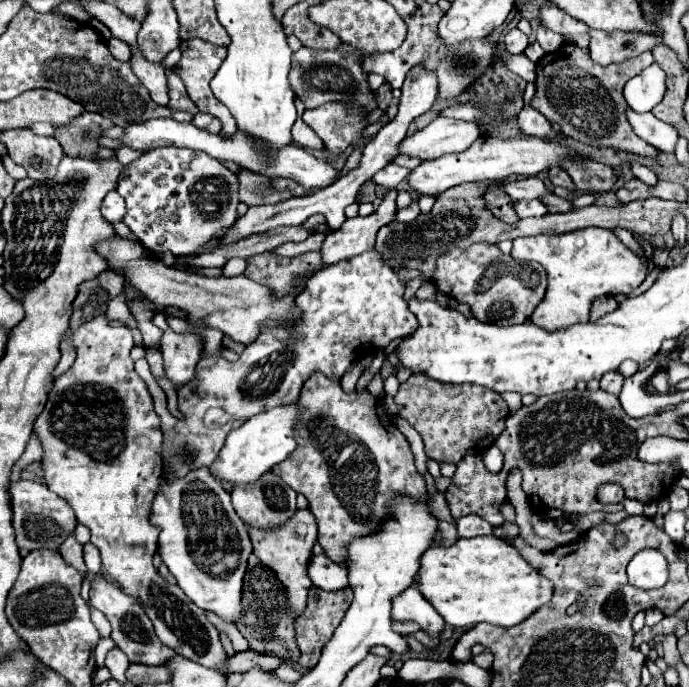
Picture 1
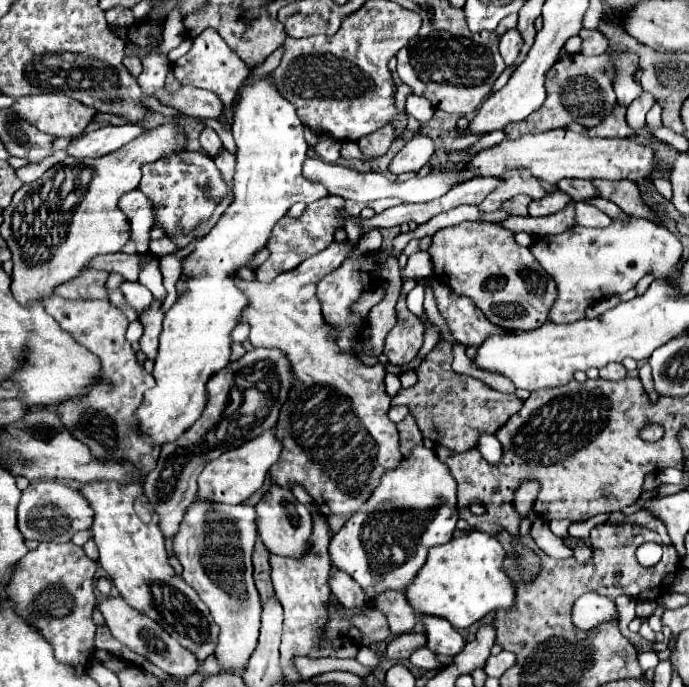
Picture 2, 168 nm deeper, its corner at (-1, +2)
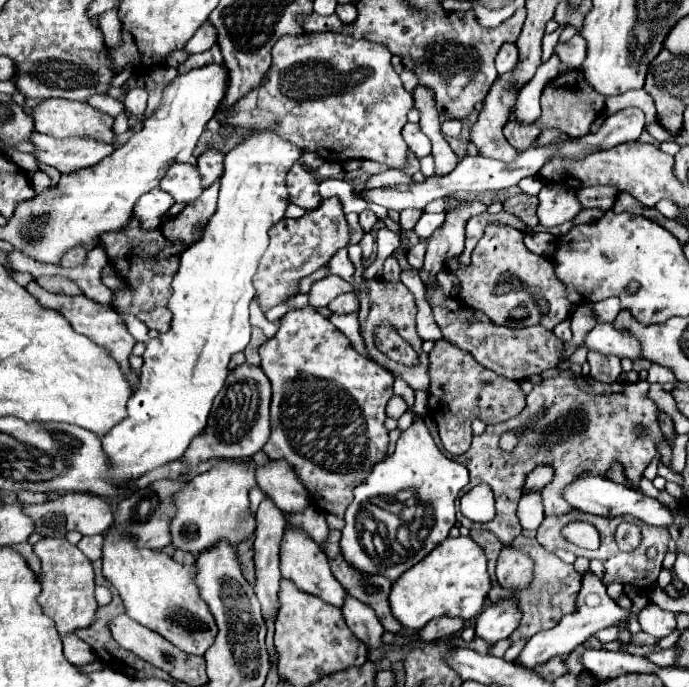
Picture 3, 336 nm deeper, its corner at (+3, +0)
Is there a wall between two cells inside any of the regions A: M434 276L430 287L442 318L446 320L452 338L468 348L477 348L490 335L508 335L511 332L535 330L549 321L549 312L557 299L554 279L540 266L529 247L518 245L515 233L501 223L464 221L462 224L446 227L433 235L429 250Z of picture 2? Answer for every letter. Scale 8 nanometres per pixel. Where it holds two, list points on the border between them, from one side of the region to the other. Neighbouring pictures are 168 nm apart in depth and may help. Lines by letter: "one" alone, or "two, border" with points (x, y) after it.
A: two, border (433, 277), (444, 282), (453, 291), (465, 295), (490, 321), (511, 331)

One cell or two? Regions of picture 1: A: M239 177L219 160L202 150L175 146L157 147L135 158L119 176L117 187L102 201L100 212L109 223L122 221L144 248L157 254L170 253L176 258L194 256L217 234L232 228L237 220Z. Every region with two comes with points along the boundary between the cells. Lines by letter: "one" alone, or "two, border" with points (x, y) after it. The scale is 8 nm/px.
A: two, border (116, 189), (123, 198), (125, 205), (122, 220)

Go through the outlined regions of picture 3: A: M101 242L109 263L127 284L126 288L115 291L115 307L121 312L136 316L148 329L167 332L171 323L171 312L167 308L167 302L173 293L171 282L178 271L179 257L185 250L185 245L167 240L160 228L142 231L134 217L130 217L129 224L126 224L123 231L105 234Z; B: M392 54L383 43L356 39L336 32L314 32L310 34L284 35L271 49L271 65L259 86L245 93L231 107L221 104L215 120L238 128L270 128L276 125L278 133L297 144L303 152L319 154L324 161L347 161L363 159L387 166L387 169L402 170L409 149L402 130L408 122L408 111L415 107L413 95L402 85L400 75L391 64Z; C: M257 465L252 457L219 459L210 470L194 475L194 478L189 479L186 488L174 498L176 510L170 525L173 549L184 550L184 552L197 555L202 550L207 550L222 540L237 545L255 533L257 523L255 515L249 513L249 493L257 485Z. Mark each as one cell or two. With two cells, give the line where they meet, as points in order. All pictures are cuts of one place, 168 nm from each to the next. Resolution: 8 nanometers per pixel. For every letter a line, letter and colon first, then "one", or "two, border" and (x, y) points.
A: one
B: one
C: one

